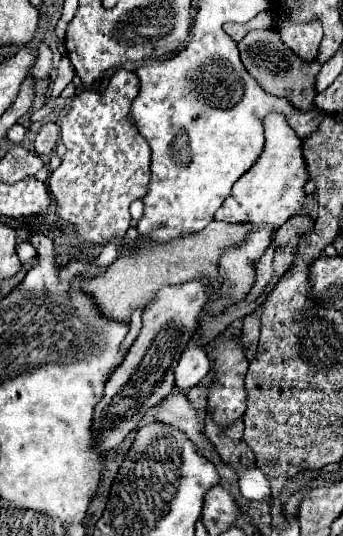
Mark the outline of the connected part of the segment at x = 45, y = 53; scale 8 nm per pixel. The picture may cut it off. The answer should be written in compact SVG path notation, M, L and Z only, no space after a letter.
M44 43L38 45L38 61L32 65L28 75L34 79L34 83L50 79L50 75L52 75L52 51L48 45L44 45Z

